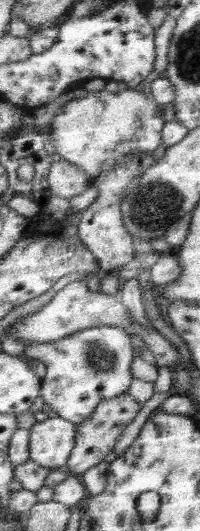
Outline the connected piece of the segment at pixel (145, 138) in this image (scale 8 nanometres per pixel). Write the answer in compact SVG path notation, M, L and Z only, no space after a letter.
M130 87L122 93L102 91L89 93L87 97L80 99L70 100L62 108L62 113L57 115L50 124L48 134L52 135L53 145L57 149L57 153L66 160L84 168L91 175L89 187L96 186L99 189L98 198L83 212L78 229L79 237L99 257L103 273L117 271L128 265L137 255L135 248L139 239L132 235L126 226L122 195L140 171L143 170L146 173L158 162L154 155L156 155L156 149L162 147L163 131L168 123L164 119L163 113L163 105L160 104L160 101L154 100L151 95L140 93L140 91Z

